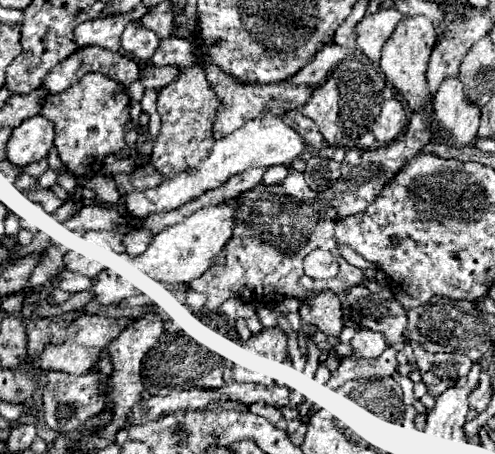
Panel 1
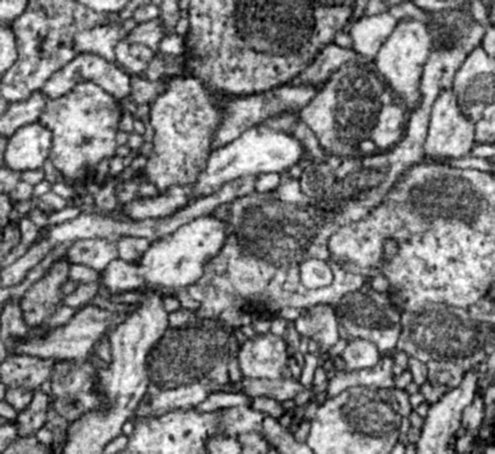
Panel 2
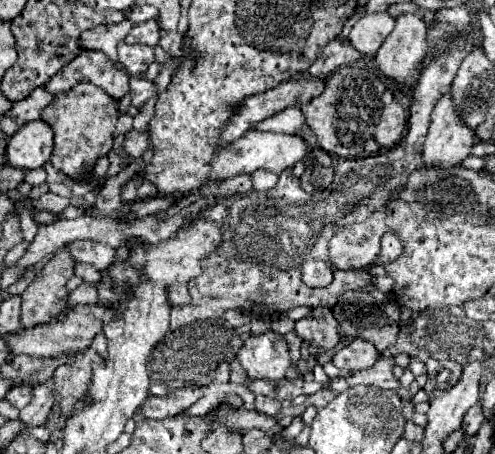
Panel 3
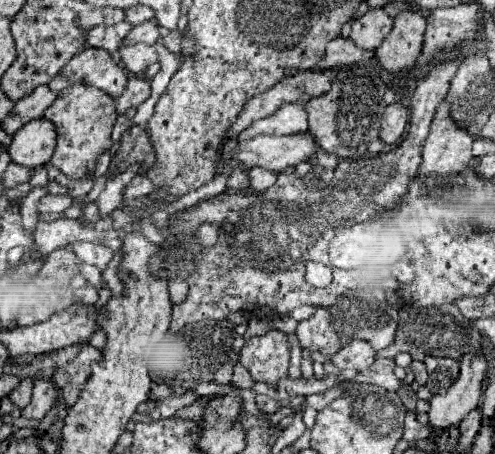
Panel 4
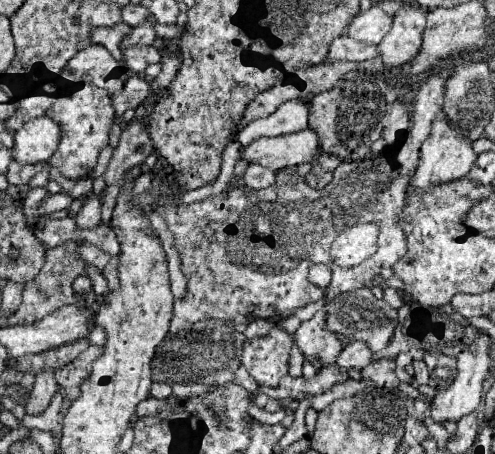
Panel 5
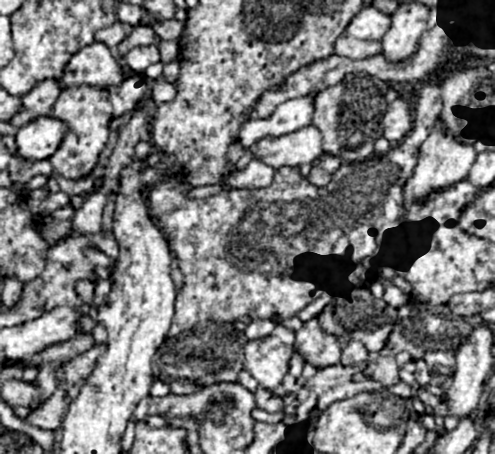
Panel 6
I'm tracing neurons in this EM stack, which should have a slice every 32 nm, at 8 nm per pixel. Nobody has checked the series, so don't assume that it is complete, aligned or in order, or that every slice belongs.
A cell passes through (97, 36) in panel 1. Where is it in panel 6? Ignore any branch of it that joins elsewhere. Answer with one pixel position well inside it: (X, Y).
(111, 36)

